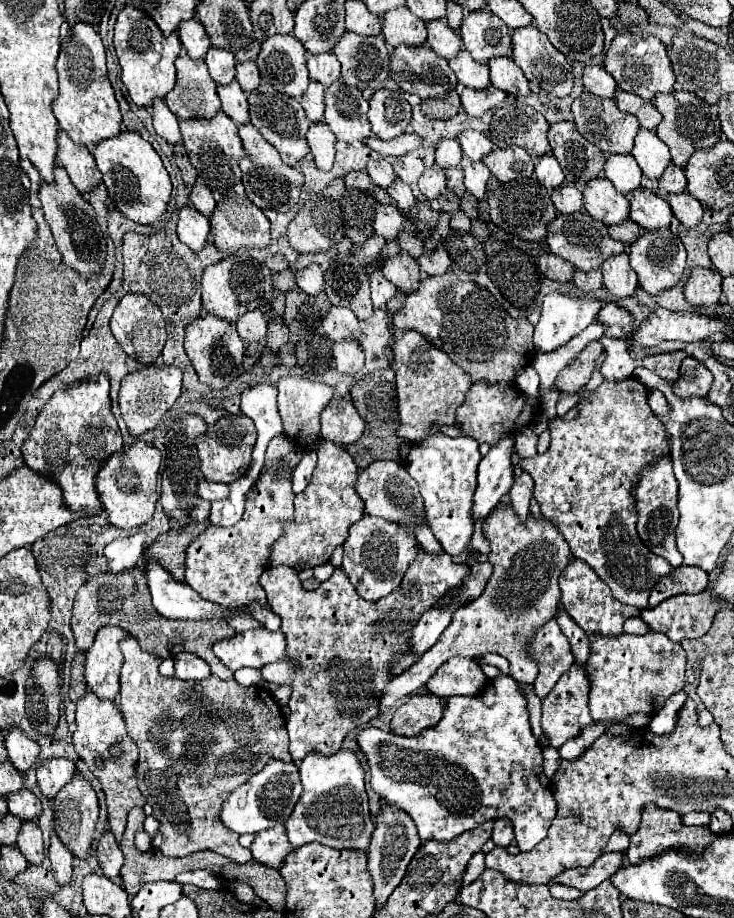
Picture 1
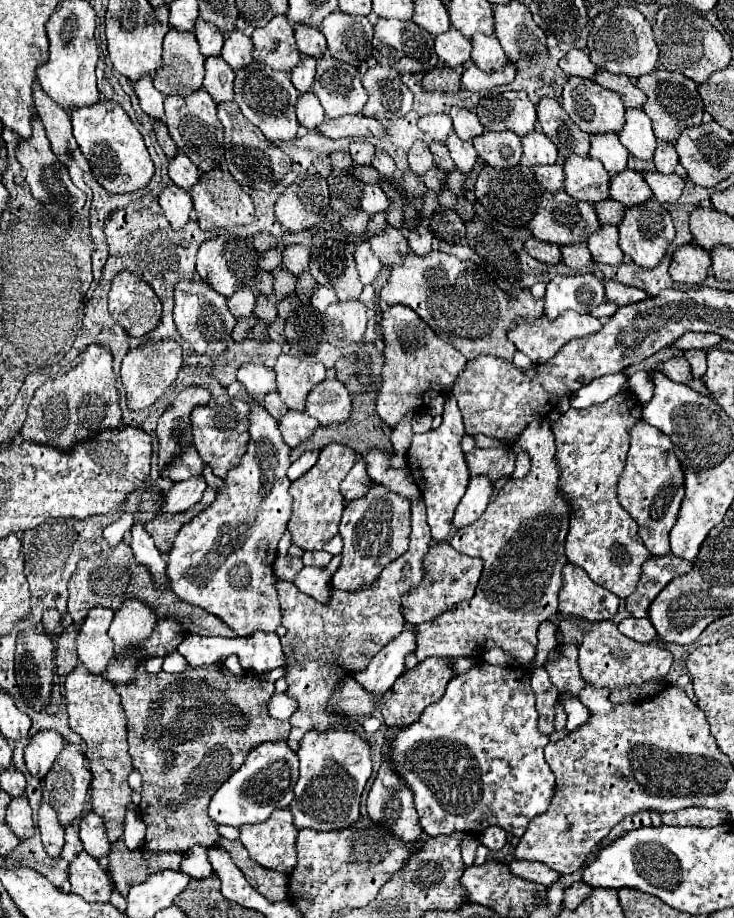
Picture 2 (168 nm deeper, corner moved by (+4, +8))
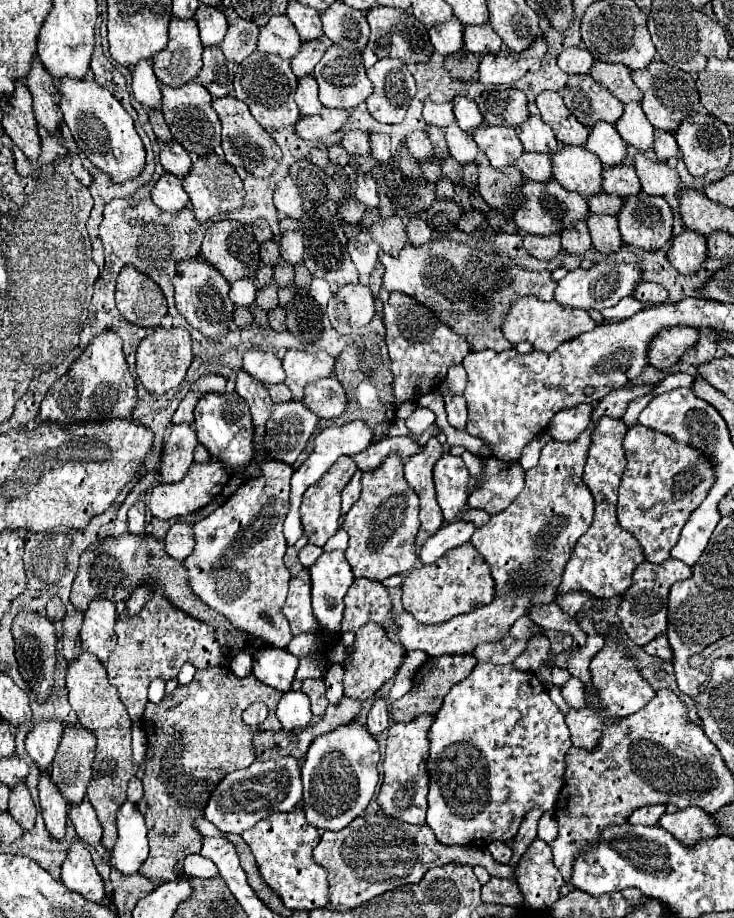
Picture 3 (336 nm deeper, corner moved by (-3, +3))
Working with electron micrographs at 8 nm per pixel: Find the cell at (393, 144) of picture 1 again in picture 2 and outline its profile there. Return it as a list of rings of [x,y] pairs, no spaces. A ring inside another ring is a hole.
[[[345,115],[337,119],[325,119],[317,131],[331,139],[341,137],[369,137],[369,135],[383,135],[383,127],[375,119],[367,119],[365,115]]]

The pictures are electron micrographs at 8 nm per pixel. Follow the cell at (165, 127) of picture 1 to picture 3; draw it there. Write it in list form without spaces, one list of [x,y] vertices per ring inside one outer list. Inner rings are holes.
[[[140,62],[140,66],[134,66],[132,70],[132,92],[134,98],[146,108],[158,108],[162,104],[162,92],[160,92],[160,82],[154,76],[154,70],[150,62]]]

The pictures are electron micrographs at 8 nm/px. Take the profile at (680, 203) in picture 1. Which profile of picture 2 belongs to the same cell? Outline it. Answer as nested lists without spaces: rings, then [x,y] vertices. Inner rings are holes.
[[[645,171],[643,179],[647,181],[647,185],[653,191],[653,197],[661,203],[677,203],[681,191],[683,191],[683,179],[677,173],[671,175],[663,175],[657,171]]]

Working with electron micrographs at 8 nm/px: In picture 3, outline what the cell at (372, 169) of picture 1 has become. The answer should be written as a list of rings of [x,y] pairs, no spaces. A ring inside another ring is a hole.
[[[350,130],[342,138],[342,146],[356,156],[370,156],[370,140],[366,132],[360,130]]]

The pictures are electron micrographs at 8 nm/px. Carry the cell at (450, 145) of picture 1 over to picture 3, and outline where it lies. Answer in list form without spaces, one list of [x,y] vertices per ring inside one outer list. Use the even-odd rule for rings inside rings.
[[[430,100],[424,104],[424,120],[432,126],[438,128],[448,128],[454,122],[454,112],[452,112],[452,104],[432,104]]]

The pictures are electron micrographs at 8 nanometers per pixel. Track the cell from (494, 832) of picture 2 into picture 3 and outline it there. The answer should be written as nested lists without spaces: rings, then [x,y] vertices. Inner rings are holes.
[[[494,840],[494,842],[488,844],[488,850],[490,850],[490,854],[494,856],[496,862],[508,864],[510,858],[512,858],[512,850],[510,850],[510,846],[508,846],[506,842],[498,842],[498,840]]]

